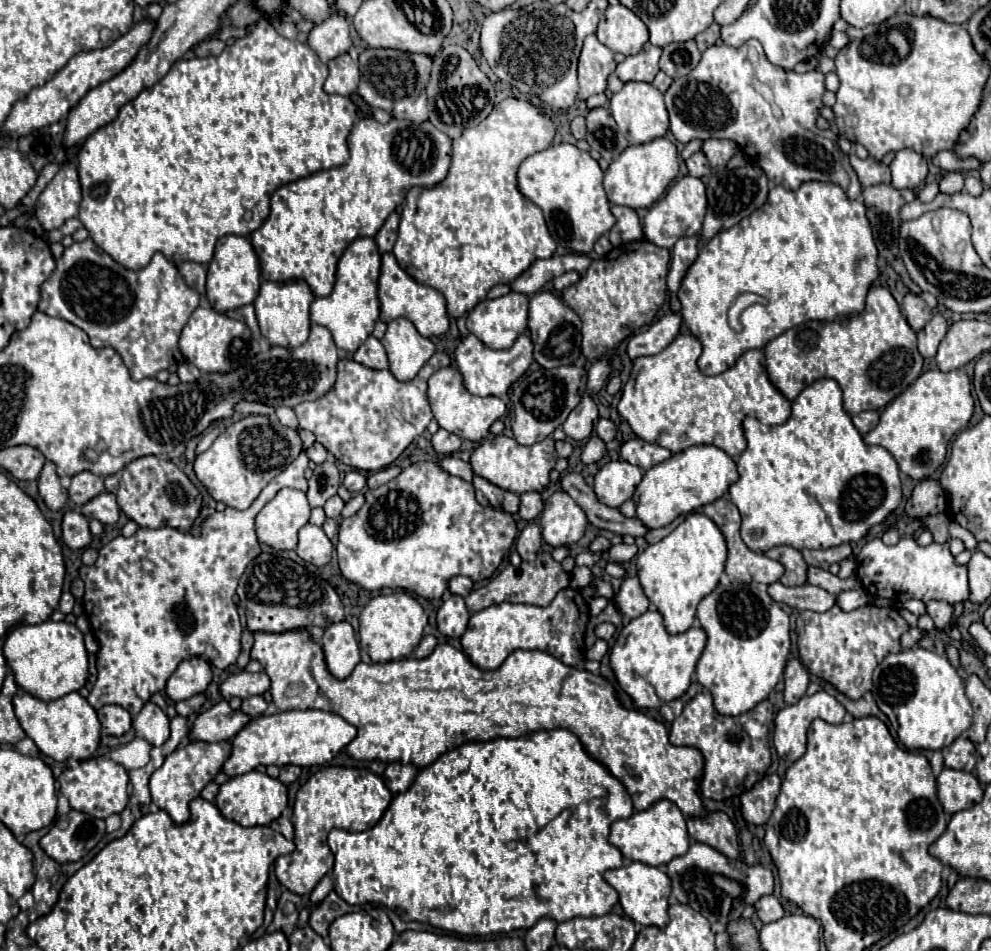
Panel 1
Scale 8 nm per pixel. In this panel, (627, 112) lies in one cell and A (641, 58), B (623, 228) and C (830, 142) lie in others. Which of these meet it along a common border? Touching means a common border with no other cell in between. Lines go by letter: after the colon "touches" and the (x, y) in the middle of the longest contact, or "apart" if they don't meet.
A: touches (638, 81)
B: apart
C: touches (667, 112)

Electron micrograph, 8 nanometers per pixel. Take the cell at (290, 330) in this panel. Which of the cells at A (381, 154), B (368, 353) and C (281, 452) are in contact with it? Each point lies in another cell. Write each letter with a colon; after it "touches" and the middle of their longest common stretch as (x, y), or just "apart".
A: touches (293, 279)
B: apart
C: apart

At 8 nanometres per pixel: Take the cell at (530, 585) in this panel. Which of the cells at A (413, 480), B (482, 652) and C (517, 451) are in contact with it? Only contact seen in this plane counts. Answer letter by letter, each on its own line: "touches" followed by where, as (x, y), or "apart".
A: touches (487, 580)
B: touches (521, 602)
C: apart

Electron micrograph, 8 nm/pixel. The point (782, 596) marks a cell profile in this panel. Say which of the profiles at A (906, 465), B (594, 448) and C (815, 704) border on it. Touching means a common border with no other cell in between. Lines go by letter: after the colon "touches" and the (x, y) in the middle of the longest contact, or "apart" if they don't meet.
A: apart
B: apart
C: apart

